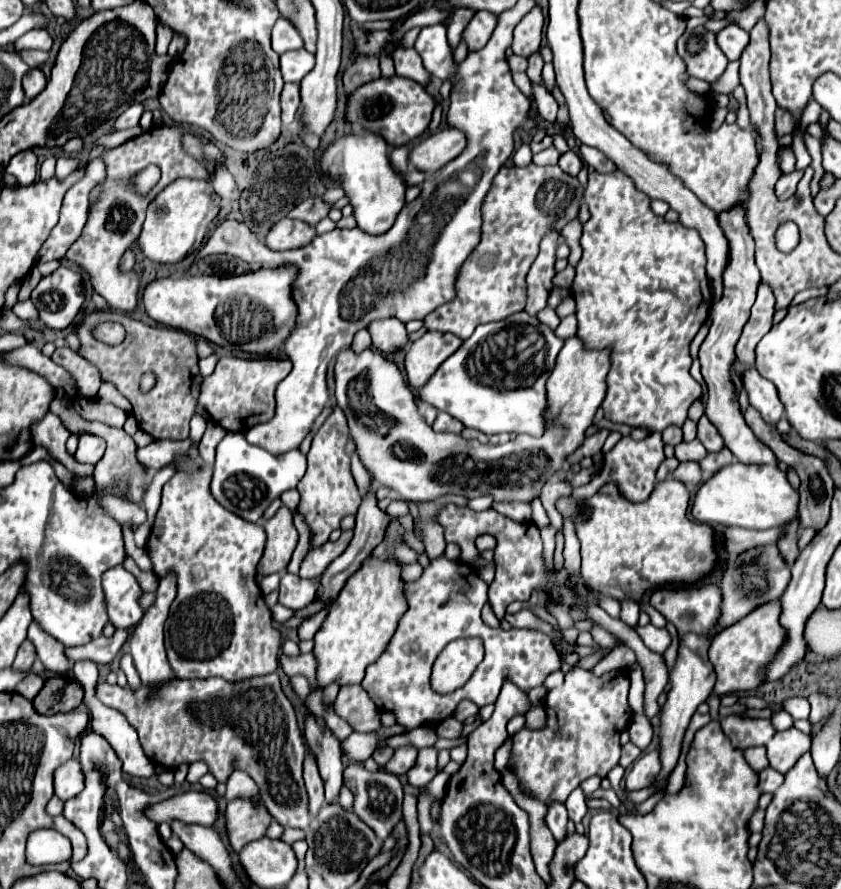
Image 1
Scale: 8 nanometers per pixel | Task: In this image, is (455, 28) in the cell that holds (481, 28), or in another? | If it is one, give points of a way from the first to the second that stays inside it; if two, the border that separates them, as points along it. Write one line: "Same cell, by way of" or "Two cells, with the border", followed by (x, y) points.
Two cells, with the border (462, 39), (462, 33), (464, 32), (464, 29), (466, 29), (468, 23), (470, 23), (472, 18), (477, 16)

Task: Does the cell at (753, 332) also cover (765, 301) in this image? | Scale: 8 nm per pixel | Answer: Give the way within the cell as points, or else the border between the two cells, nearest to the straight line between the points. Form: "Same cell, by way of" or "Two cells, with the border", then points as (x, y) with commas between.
Same cell, by way of (764, 317)

